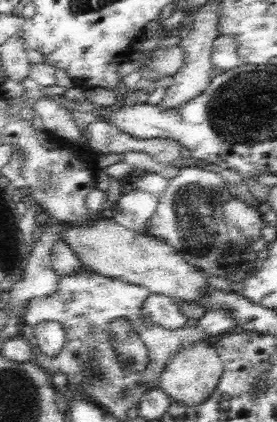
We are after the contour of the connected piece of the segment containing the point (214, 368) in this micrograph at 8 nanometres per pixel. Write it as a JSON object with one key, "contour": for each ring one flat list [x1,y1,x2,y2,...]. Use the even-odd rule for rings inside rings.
{"contour":[[199,341,192,345,180,346,160,374,160,387,173,402,200,404,206,401,220,381,224,366,219,353,207,341]]}

